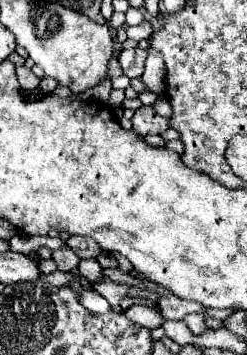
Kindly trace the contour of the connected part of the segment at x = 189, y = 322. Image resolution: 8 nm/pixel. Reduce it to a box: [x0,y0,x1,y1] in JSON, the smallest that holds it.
[184,314,206,334]

